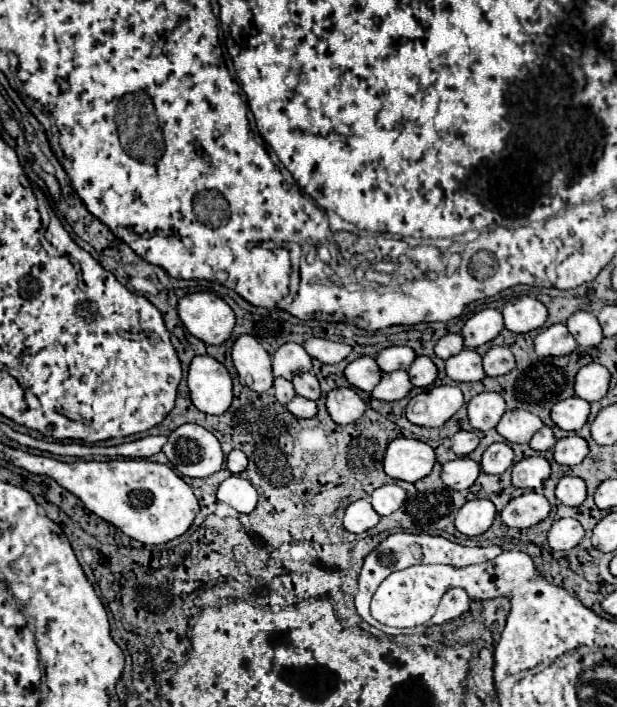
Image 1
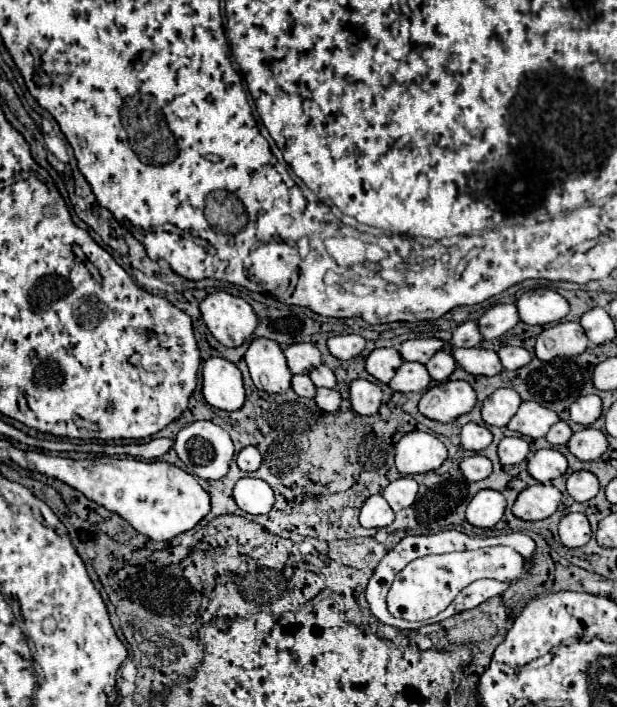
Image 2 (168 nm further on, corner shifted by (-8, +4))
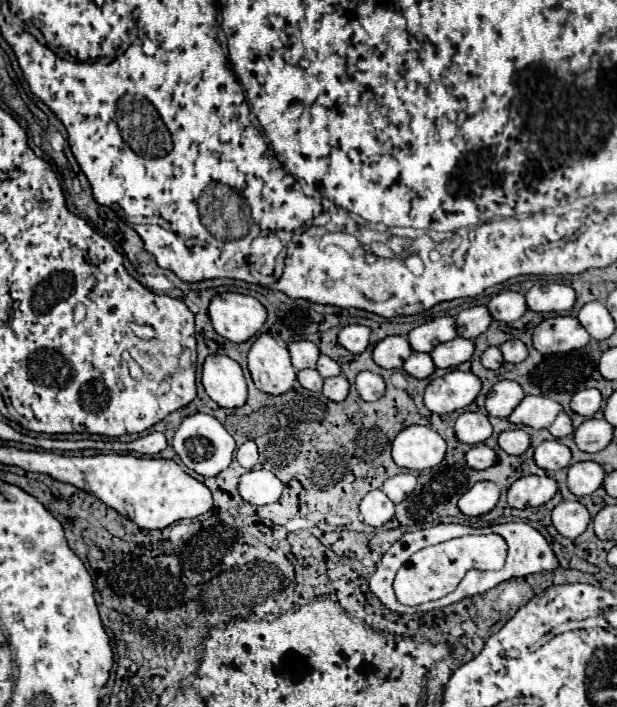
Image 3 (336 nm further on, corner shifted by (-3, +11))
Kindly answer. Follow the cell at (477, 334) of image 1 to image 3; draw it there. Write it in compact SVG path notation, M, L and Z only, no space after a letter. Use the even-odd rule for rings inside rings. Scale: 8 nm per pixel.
M503 291L489 301L489 311L497 321L503 321L503 323L517 321L527 311L525 295L515 291Z

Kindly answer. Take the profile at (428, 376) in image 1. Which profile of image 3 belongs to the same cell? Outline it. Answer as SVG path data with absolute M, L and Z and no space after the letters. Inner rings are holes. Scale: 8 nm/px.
M455 337L453 341L437 345L431 351L431 357L435 361L435 367L447 369L447 367L457 367L457 365L469 361L473 351L475 351L475 341L465 339L465 337Z

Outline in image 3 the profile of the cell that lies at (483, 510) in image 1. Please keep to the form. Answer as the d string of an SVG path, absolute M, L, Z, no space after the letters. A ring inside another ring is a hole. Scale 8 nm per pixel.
M479 481L475 483L463 497L459 499L459 509L469 515L477 517L483 513L489 513L499 501L499 487L491 481Z

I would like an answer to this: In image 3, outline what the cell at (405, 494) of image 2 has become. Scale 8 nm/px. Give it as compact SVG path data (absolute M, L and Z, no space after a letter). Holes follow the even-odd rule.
M401 473L395 475L391 479L387 479L381 487L381 491L393 501L393 503L401 503L417 485L417 475L413 473Z

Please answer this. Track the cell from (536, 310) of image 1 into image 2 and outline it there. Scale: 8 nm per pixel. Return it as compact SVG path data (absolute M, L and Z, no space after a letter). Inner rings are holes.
M530 290L522 294L516 302L520 320L524 324L536 326L536 324L550 324L560 322L568 314L568 302L554 290Z

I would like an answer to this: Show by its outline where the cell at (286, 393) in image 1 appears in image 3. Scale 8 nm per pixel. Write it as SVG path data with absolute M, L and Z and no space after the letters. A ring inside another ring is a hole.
M303 369L303 371L299 371L297 379L309 391L321 391L323 389L323 377L319 375L317 369Z

